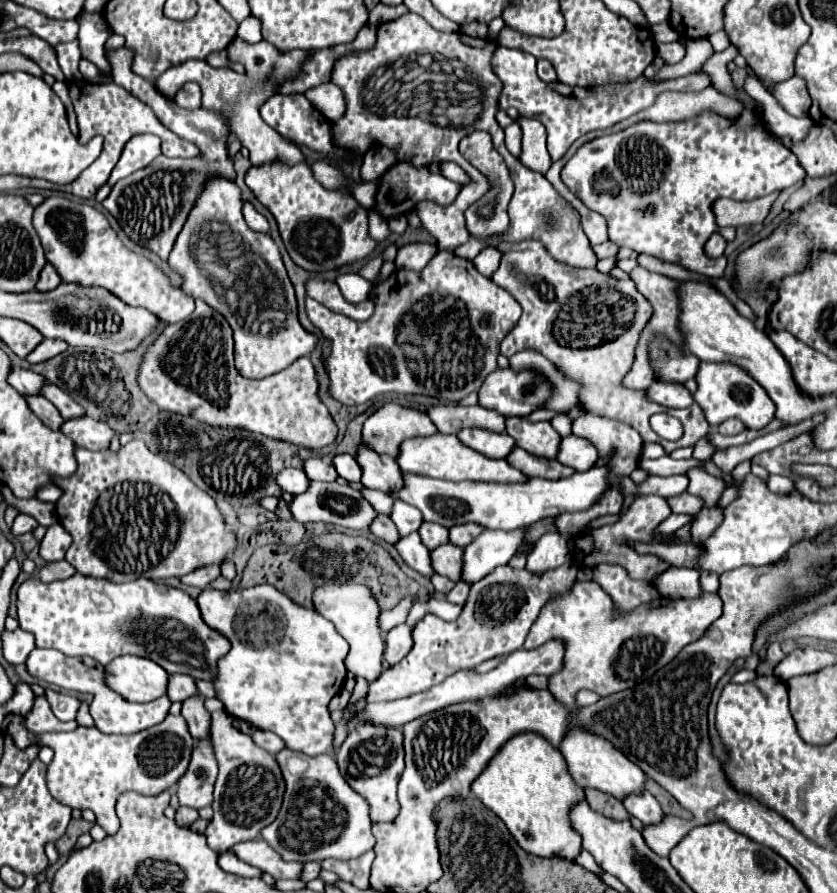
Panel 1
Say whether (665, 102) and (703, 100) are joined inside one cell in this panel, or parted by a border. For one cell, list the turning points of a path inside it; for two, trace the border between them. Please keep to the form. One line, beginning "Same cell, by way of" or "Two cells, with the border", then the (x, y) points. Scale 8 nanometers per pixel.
Same cell, by way of (684, 100)

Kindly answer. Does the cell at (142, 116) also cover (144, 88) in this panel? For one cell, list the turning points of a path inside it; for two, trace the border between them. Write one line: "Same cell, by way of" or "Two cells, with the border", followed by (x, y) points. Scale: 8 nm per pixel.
Two cells, with the border (112, 81), (117, 86), (124, 87), (126, 91), (129, 91), (129, 94), (140, 99), (142, 103), (150, 106), (153, 114), (170, 131), (177, 135)

